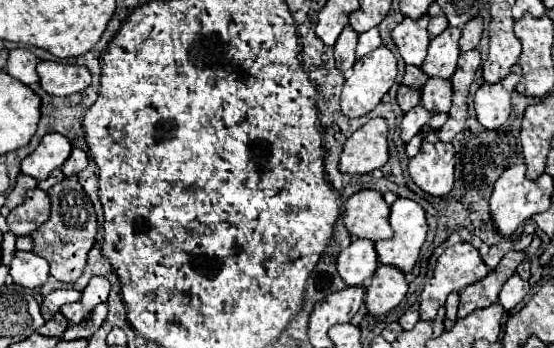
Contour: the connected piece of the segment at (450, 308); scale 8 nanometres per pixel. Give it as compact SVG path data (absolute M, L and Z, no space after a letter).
M454 291L454 293L450 293L450 295L448 295L448 299L446 299L446 321L444 321L446 329L452 329L452 327L454 327L454 323L456 323L458 299L460 299L460 295L458 295L456 291Z

